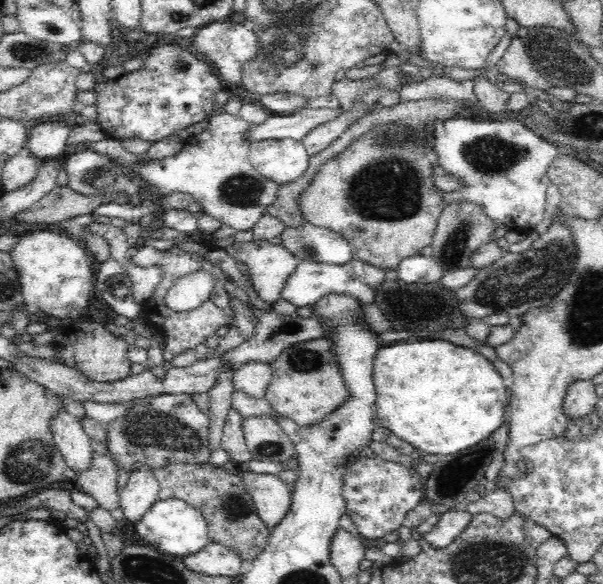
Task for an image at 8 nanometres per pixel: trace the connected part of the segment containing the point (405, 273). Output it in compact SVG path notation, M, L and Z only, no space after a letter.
M422 254L401 260L397 269L399 279L406 283L437 282L444 272L433 256L425 257Z

